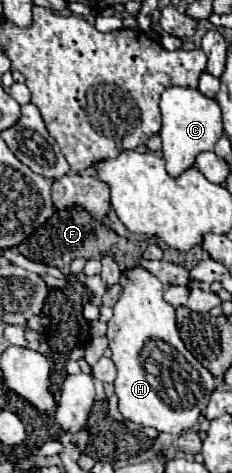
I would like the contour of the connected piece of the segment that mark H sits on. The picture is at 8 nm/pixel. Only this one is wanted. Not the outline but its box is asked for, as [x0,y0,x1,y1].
[106,267,216,433]

